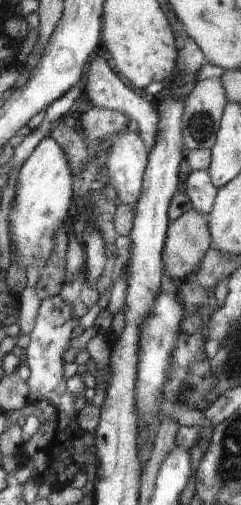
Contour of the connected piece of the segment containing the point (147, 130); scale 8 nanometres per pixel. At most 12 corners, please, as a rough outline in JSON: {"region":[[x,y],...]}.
{"region":[[101,51],[87,65],[93,107],[130,118],[151,150],[158,112],[126,86]]}

